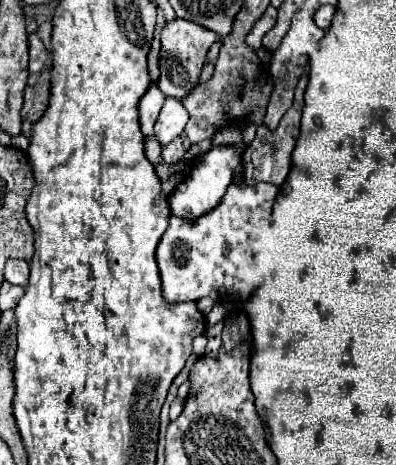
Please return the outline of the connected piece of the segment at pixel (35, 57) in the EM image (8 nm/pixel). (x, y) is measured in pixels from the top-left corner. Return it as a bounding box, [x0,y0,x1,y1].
[29,34,47,74]

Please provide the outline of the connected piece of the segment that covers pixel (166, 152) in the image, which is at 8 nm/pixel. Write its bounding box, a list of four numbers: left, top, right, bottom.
[163,138,185,164]

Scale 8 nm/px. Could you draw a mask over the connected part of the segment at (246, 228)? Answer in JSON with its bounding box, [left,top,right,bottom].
[157,182,279,302]

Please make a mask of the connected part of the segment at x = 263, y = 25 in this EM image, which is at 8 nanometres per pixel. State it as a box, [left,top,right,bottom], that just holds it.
[255,8,277,52]

